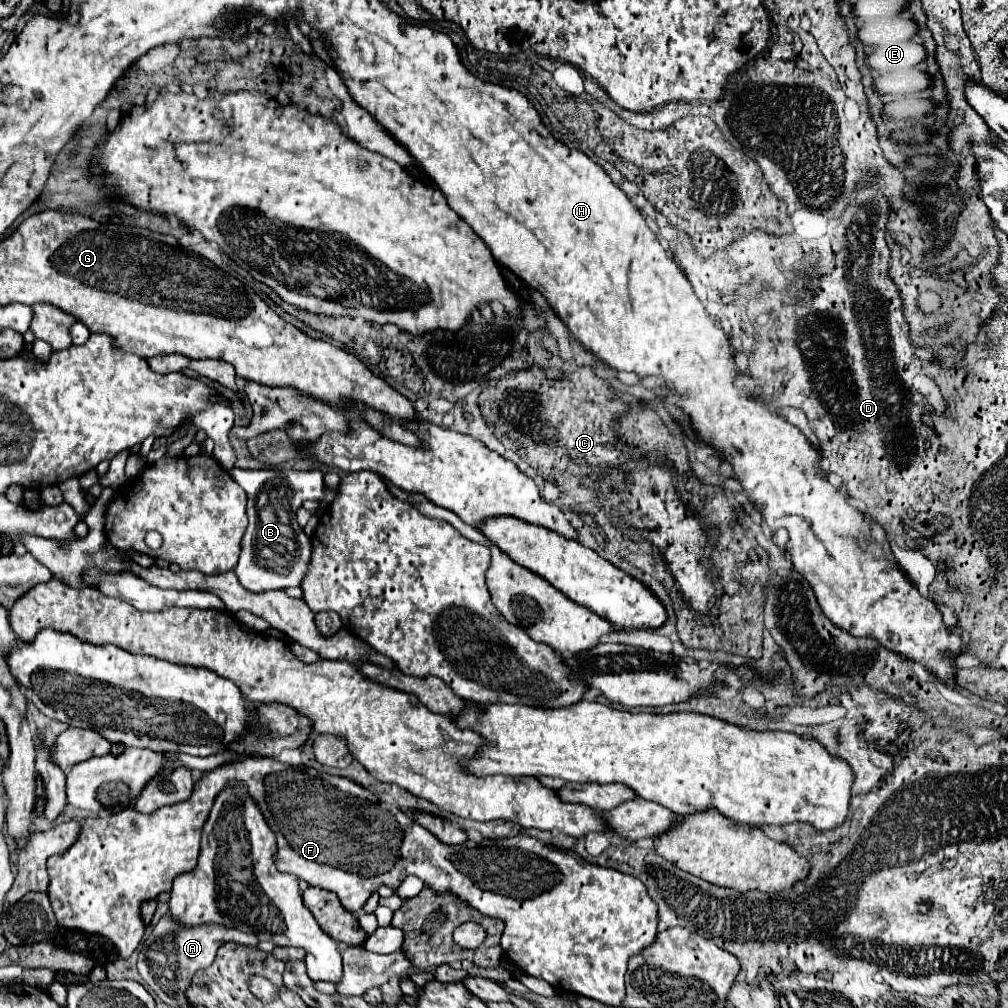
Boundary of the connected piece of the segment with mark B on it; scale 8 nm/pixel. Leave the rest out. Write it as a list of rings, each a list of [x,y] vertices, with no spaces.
[[[231,469],[235,483],[247,493],[249,525],[241,541],[241,555],[235,567],[239,583],[253,593],[299,587],[307,575],[311,561],[311,539],[297,525],[297,509],[307,499],[330,505],[339,493],[337,487],[327,487],[323,473],[313,471],[277,471],[277,469]]]

